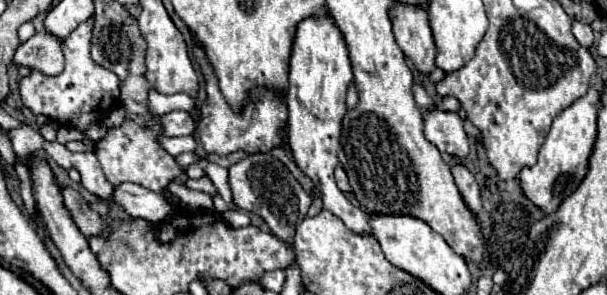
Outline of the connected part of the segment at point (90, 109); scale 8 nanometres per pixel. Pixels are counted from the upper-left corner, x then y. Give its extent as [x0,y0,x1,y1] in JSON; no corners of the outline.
[19,18,121,130]

